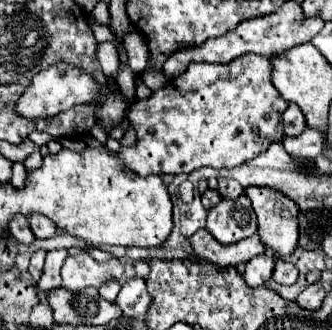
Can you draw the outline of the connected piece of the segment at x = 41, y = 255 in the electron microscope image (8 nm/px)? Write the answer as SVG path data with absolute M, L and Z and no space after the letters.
M37 250L33 256L31 256L31 264L29 264L29 274L39 280L41 278L41 270L43 270L43 262L45 262L45 250Z

